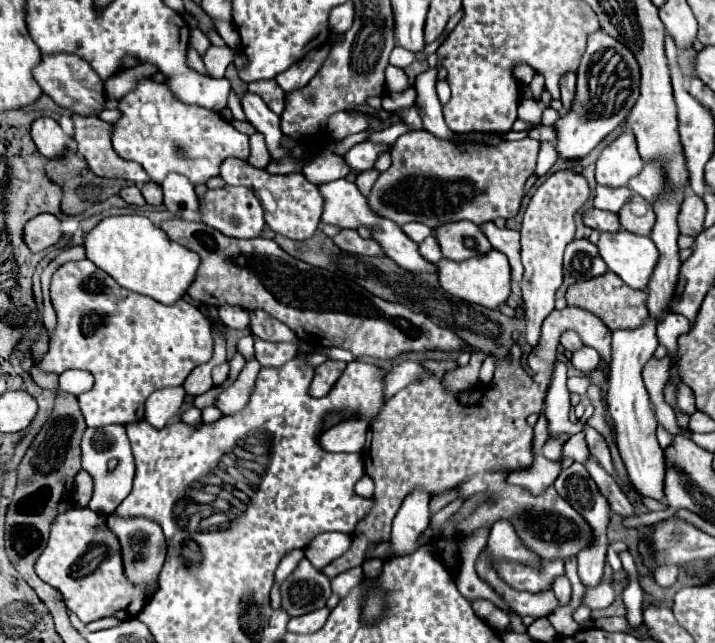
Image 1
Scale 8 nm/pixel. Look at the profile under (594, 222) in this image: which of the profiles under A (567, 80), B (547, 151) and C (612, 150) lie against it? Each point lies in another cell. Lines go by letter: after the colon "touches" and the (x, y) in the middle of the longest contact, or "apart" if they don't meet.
A: apart
B: apart
C: apart

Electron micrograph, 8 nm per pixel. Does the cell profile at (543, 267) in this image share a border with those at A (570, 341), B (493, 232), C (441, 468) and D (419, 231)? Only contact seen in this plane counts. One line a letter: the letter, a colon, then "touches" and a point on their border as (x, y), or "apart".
A: apart
B: touches (522, 267)
C: touches (540, 330)
D: apart

